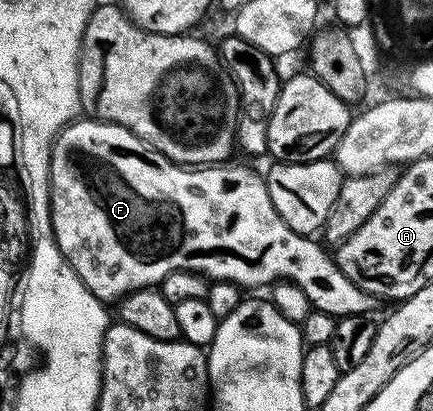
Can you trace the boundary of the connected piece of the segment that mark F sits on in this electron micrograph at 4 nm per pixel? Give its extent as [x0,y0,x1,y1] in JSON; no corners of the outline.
[49,119,377,319]

